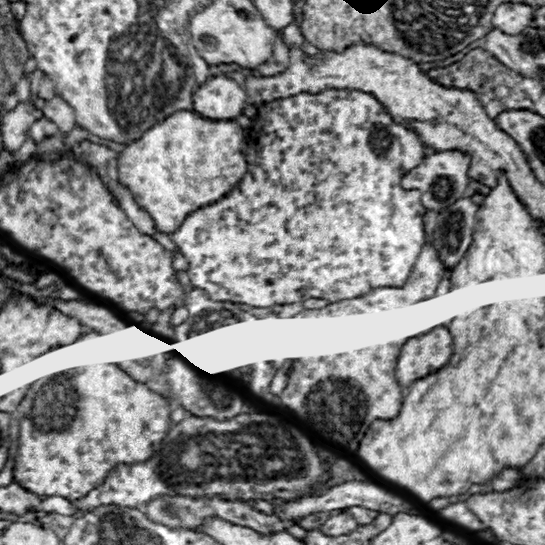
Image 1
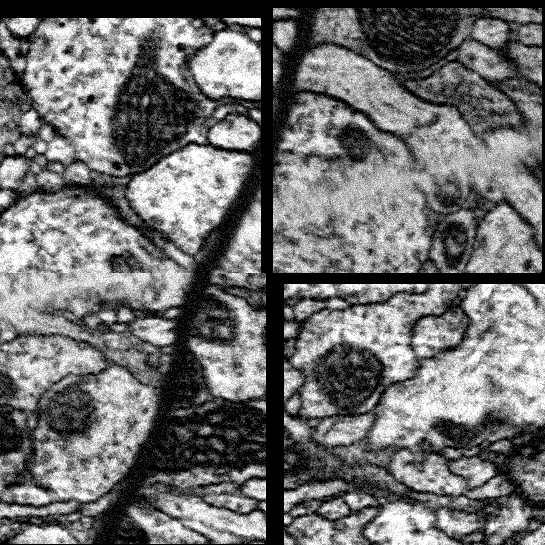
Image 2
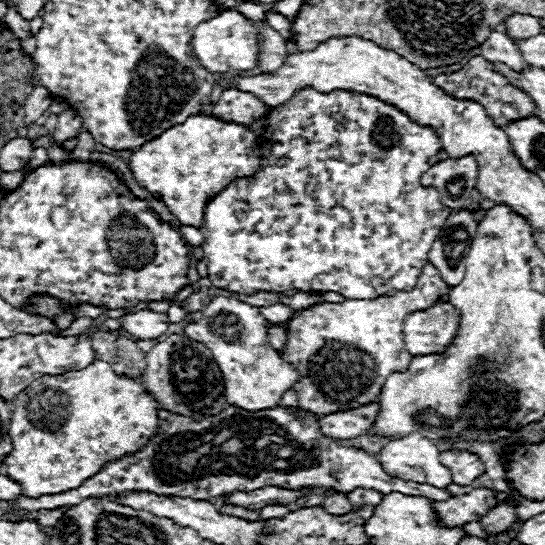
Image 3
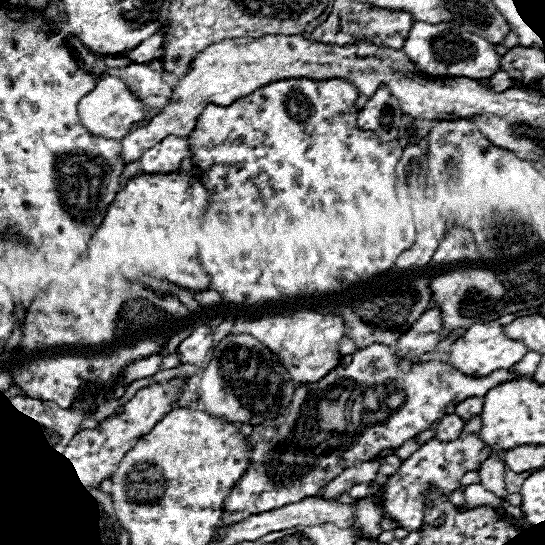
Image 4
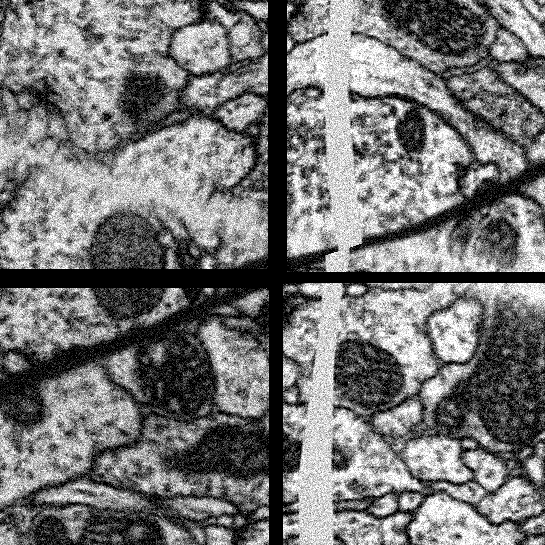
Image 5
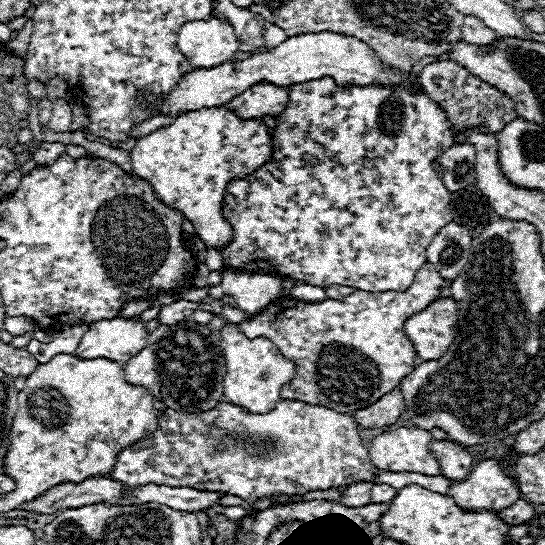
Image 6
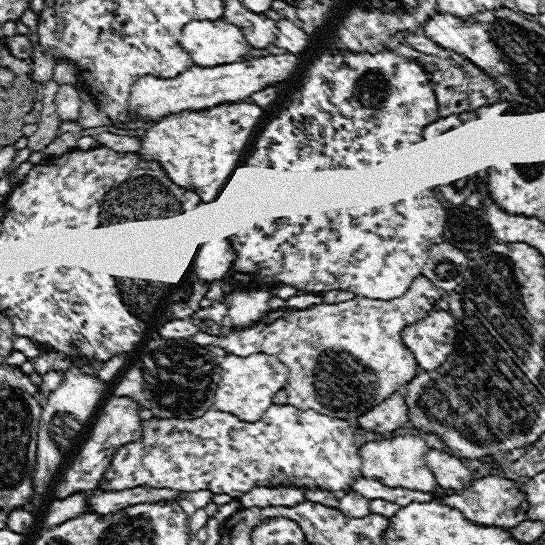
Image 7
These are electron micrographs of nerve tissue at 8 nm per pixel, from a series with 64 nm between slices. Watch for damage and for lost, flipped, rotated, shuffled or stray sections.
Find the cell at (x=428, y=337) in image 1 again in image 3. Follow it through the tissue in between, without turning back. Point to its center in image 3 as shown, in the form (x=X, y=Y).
(x=432, y=331)

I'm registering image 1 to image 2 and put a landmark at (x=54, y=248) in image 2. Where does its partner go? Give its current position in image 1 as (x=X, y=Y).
(x=48, y=223)

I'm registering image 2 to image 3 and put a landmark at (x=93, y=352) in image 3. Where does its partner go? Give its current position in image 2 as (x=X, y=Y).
(x=114, y=356)

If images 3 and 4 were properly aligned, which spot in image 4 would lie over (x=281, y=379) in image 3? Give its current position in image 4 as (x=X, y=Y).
(x=331, y=332)

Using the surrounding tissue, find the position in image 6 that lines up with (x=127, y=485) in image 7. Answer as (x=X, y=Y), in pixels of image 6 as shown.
(x=140, y=478)

